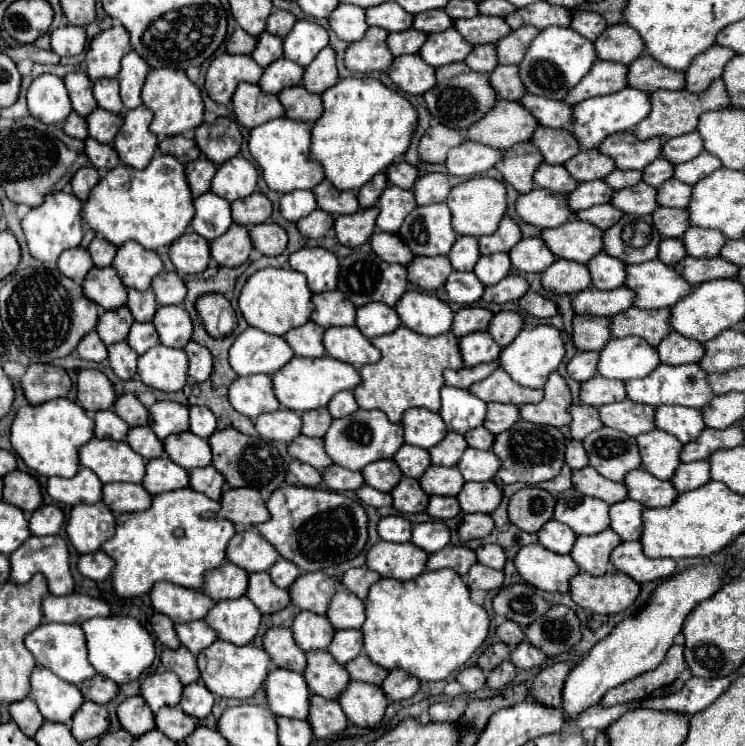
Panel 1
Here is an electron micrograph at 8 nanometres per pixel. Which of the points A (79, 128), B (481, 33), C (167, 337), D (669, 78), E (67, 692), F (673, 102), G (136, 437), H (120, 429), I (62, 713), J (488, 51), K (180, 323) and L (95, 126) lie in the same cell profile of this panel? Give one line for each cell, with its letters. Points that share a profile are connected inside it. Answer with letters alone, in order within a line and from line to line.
A
B
C K
D
E I
F
G
H
J
L

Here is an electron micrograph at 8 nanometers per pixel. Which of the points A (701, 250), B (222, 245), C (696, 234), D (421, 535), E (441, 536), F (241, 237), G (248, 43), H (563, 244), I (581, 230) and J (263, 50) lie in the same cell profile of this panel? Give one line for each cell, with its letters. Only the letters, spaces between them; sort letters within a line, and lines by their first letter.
A C
B F
D E
G
H I
J

